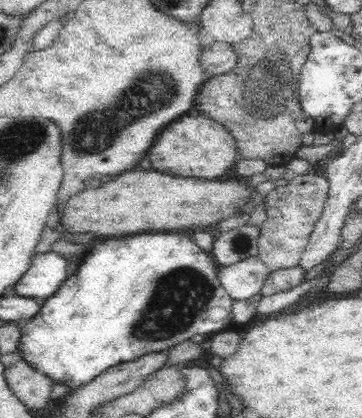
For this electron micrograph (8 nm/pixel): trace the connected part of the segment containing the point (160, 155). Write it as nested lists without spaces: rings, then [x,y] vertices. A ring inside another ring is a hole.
[[[184,115],[162,130],[148,151],[147,157],[151,161],[152,168],[166,174],[217,180],[236,164],[240,154],[233,132],[222,125],[222,122],[205,115],[197,117]]]

